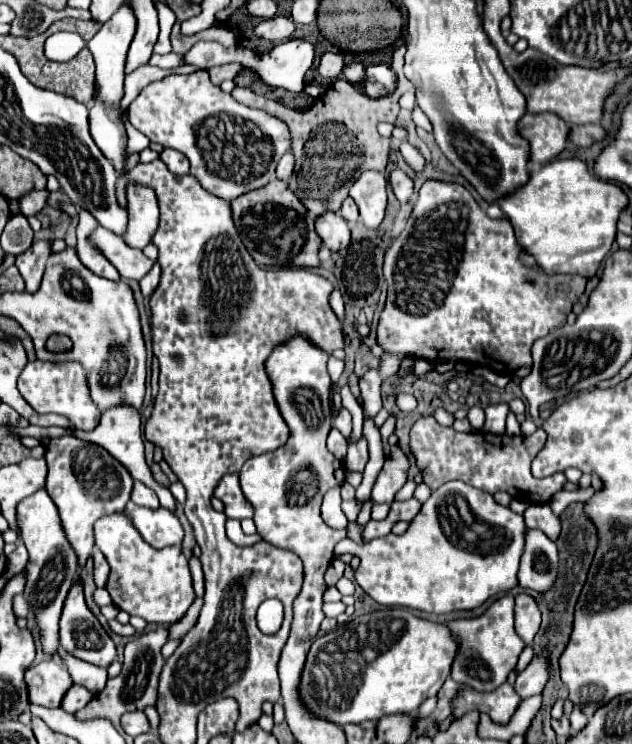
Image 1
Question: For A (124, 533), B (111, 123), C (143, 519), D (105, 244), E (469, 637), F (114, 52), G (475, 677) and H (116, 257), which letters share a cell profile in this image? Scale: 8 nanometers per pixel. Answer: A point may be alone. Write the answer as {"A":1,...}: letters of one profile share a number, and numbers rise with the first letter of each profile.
{"A":1,"B":2,"C":3,"D":4,"E":5,"F":2,"G":5,"H":4}

